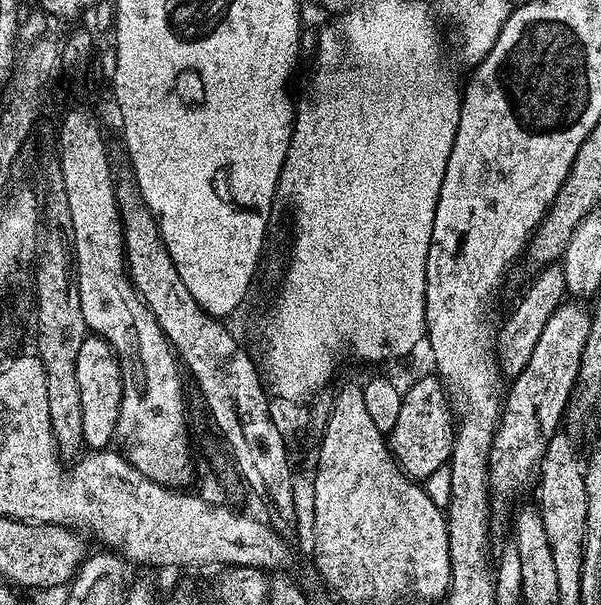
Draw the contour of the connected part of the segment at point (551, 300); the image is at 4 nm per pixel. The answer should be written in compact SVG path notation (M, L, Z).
M561 264L543 266L530 287L525 291L524 297L513 309L504 325L500 325L495 334L495 352L499 362L499 370L507 378L513 379L528 365L532 357L533 348L536 347L540 334L548 319L559 308L565 297L567 289L565 275Z

